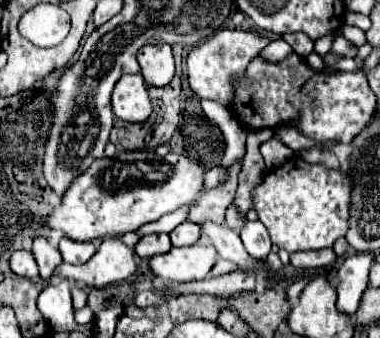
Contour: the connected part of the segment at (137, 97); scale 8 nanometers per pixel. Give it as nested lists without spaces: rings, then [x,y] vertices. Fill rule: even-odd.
[[[126,74],[112,92],[112,108],[118,120],[140,124],[152,114],[152,102],[142,74]]]

